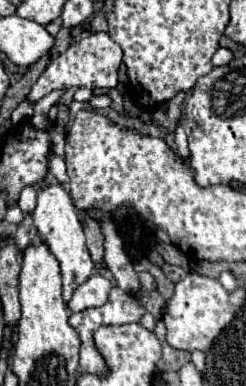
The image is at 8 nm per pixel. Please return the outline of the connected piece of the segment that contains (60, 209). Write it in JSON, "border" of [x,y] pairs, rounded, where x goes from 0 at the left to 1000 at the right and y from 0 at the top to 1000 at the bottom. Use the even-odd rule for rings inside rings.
{"border":[[[215,477],[215,482],[175,482],[159,492],[150,534],[126,560],[134,560],[142,591],[159,601],[159,617],[199,642],[199,653],[240,674],[240,699],[256,715],[256,777],[280,782],[297,751],[378,710],[378,674],[346,637],[346,606],[337,606],[337,585],[321,575],[313,544],[305,544],[272,492],[248,477]]]}

